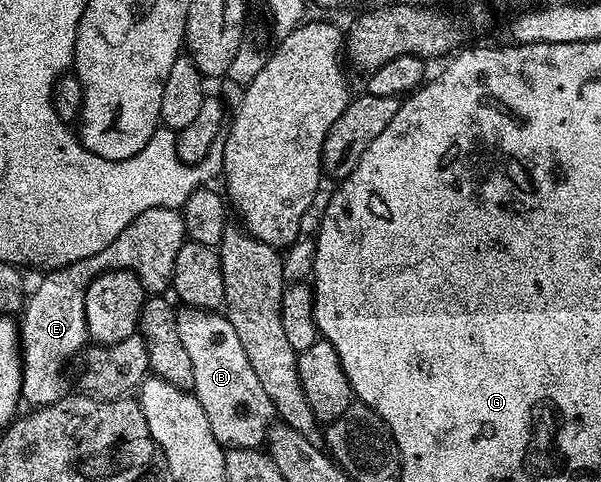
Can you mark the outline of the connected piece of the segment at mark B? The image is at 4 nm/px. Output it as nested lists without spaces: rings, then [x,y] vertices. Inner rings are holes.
[[[181,308],[177,312],[178,335],[182,339],[190,363],[194,366],[194,383],[191,392],[196,394],[198,403],[202,403],[202,411],[206,411],[206,419],[210,419],[210,431],[214,431],[214,439],[228,449],[259,449],[268,440],[268,431],[277,420],[274,403],[270,403],[270,395],[262,383],[258,383],[258,375],[250,367],[250,359],[246,359],[246,350],[238,340],[234,327],[223,312],[211,309]]]

